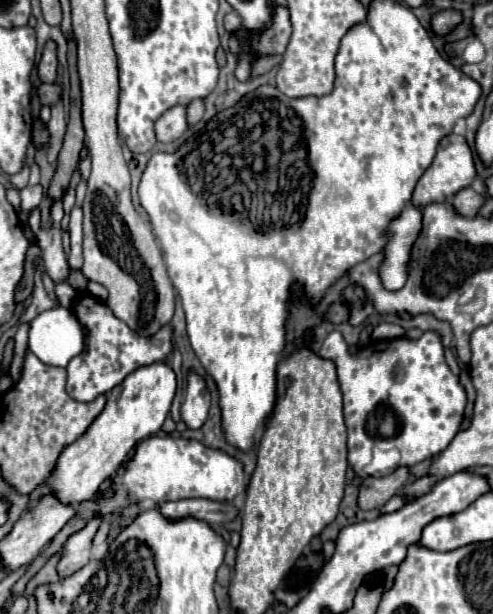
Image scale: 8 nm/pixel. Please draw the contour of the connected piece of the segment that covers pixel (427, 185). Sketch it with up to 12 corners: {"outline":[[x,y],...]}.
{"outline":[[457,134],[439,142],[411,204],[445,202],[475,178],[473,154]]}

